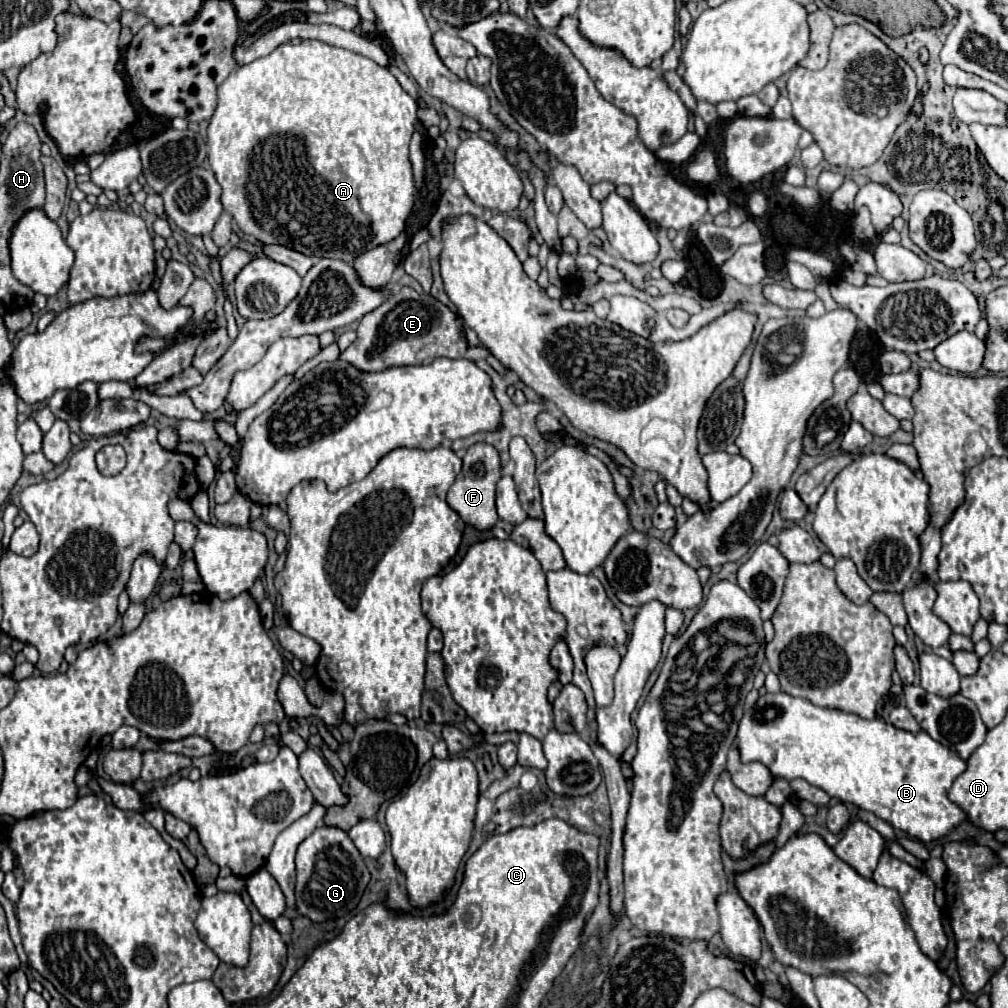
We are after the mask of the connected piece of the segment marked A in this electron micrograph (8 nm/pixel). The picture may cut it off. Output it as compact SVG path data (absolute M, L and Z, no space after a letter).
M320 40L280 44L272 54L236 68L218 88L218 108L214 110L208 124L208 162L212 172L216 174L218 184L222 186L224 210L234 216L240 230L246 232L250 238L258 238L266 244L280 244L308 256L354 262L358 254L394 240L404 230L406 218L414 206L414 178L408 144L414 134L414 124L418 120L416 110L416 100L398 84L398 80L384 66L362 54L330 46Z

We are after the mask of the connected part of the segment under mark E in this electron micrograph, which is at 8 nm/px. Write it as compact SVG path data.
M400 288L390 300L368 312L358 324L358 338L344 352L340 360L350 362L360 372L382 372L394 366L418 364L418 352L428 344L438 344L438 356L462 358L468 350L464 336L464 320L432 294L416 292L414 288Z

